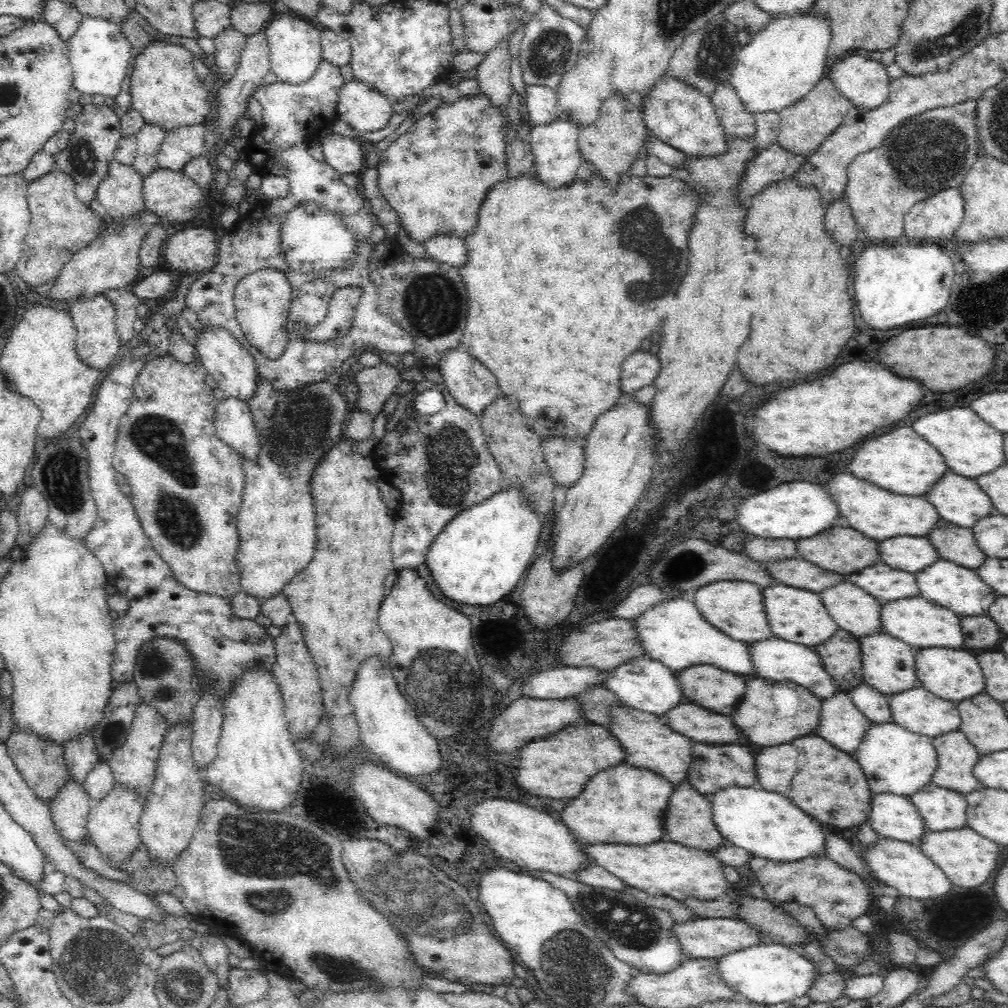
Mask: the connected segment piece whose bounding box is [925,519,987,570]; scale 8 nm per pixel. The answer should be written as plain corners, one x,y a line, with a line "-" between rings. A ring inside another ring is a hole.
939,519
925,536
936,549
938,558
952,561
964,568
974,570
987,558
976,546
969,528
957,527

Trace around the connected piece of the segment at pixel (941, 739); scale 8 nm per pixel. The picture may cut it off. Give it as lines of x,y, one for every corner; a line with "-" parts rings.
954,730
931,737
931,743
936,749
936,768
930,782
963,795
984,787
972,772
981,754
962,731

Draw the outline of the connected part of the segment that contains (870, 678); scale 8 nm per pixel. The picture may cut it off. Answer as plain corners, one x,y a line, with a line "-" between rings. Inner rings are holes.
881,633
856,637
862,665
863,682
876,688
878,692
892,695
919,686
914,672
914,650
903,640

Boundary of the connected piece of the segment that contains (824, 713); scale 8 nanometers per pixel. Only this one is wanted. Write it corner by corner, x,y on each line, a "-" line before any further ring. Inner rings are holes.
837,690
821,699
818,734
841,751
854,753
864,738
870,720
856,708
846,691

